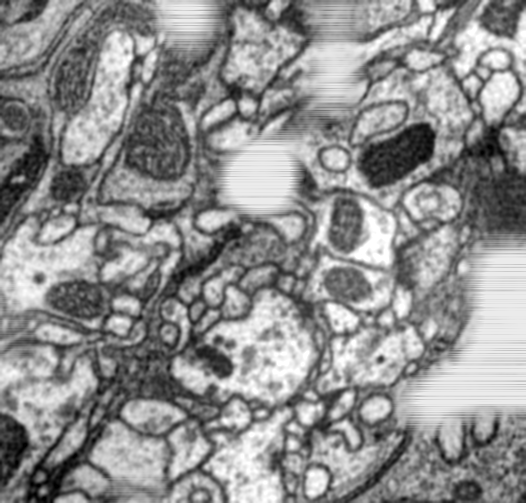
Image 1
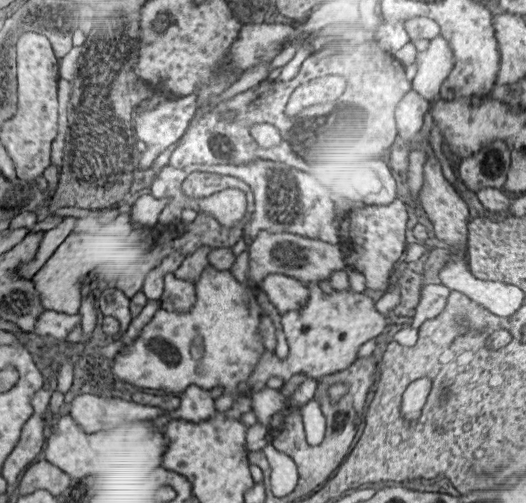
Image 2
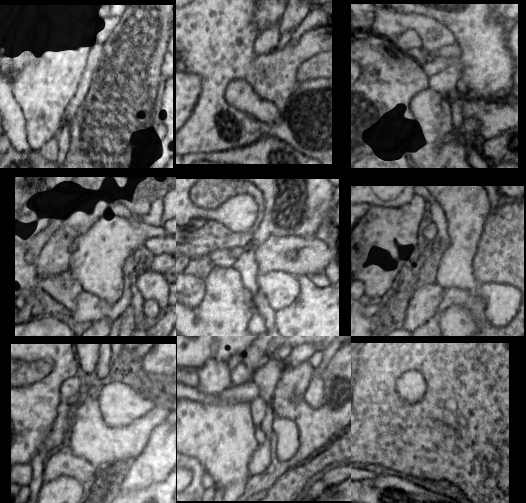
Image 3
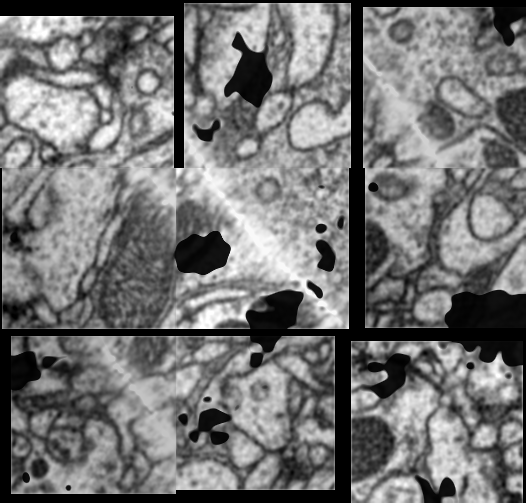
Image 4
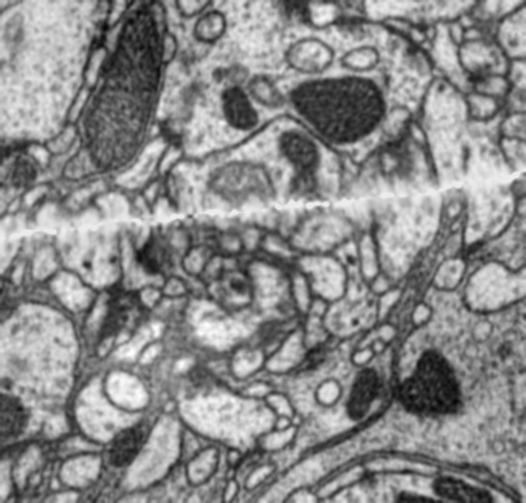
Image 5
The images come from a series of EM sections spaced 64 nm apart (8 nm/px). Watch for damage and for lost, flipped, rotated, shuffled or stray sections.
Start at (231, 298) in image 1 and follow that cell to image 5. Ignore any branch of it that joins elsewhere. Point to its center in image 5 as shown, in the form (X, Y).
(231, 292)

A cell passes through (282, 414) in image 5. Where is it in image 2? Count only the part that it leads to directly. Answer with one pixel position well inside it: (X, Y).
(257, 439)

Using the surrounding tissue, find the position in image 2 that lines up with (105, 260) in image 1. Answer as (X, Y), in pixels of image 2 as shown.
(49, 263)

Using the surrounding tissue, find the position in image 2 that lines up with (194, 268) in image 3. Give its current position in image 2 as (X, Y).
(185, 274)

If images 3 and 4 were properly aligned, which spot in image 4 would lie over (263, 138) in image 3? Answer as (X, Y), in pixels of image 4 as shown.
(480, 137)

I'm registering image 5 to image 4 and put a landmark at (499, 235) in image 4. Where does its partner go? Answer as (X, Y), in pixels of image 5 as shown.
(140, 404)

